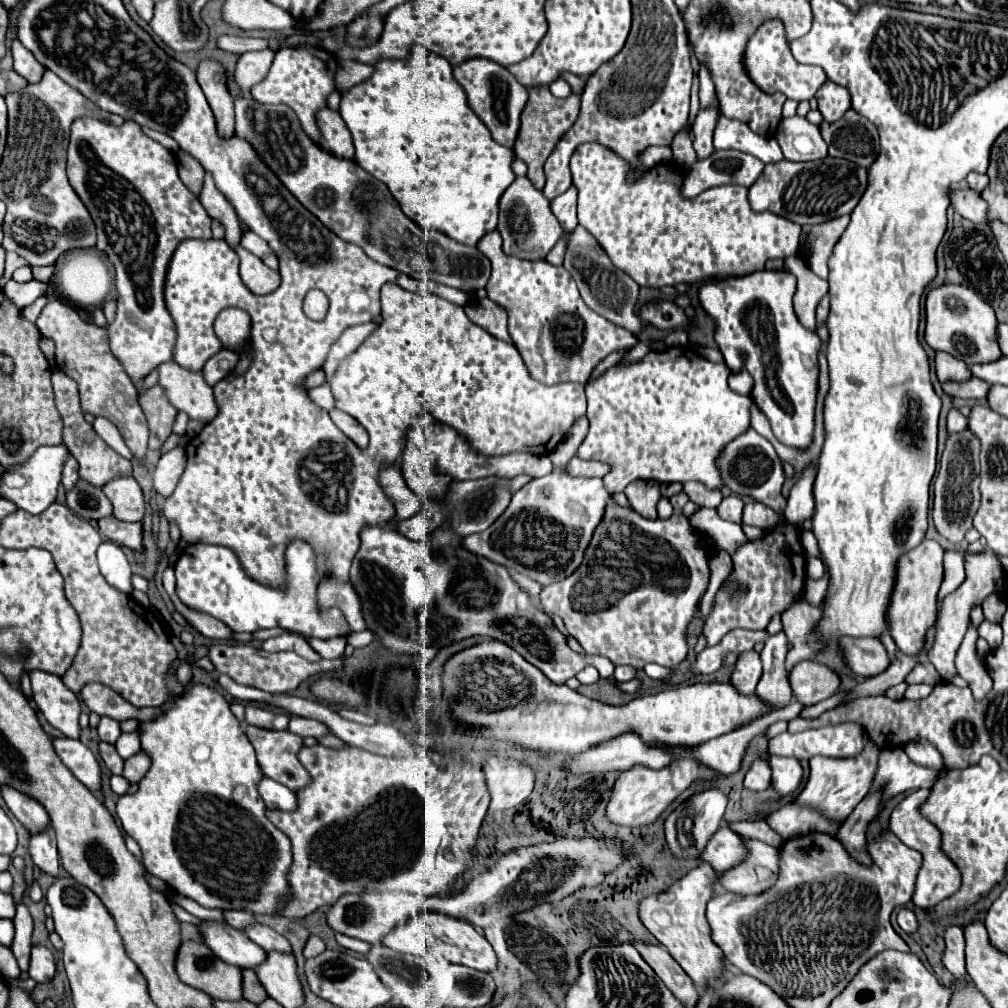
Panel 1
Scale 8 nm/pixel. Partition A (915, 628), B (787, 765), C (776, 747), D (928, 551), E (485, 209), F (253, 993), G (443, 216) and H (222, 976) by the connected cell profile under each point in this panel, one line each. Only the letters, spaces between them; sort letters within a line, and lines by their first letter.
A D
B
C
E G
F
H

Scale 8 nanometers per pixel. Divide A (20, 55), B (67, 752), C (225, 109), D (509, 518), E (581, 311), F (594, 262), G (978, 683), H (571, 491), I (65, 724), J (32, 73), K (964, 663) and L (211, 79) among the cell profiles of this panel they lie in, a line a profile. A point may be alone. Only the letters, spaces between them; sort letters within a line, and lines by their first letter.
A J
B
C L
D H
E
F
G K
I

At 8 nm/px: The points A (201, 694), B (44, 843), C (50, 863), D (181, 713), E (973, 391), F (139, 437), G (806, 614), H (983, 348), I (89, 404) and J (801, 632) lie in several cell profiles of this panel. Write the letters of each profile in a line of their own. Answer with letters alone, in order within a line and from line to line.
A D
B C
E
F I
G J
H

